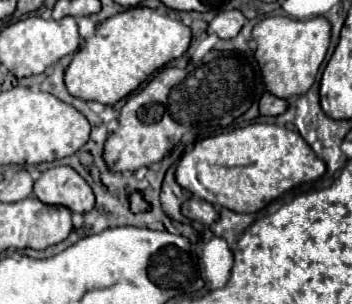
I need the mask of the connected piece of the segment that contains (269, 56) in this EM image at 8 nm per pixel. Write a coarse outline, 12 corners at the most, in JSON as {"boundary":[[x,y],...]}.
{"boundary":[[271,16],[253,26],[265,90],[311,88],[331,26]]}

